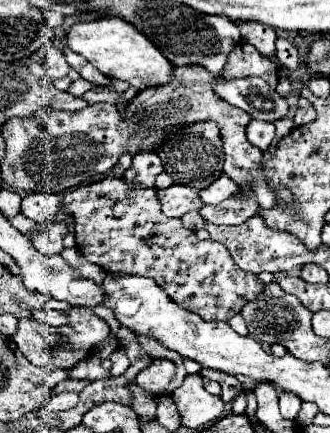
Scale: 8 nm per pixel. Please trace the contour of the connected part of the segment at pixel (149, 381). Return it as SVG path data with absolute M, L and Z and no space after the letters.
M155 358L155 360L147 366L147 370L139 372L139 376L135 378L135 382L137 382L141 388L149 390L151 394L161 396L163 390L165 390L165 386L171 382L173 374L175 374L175 364L173 364L171 360Z

